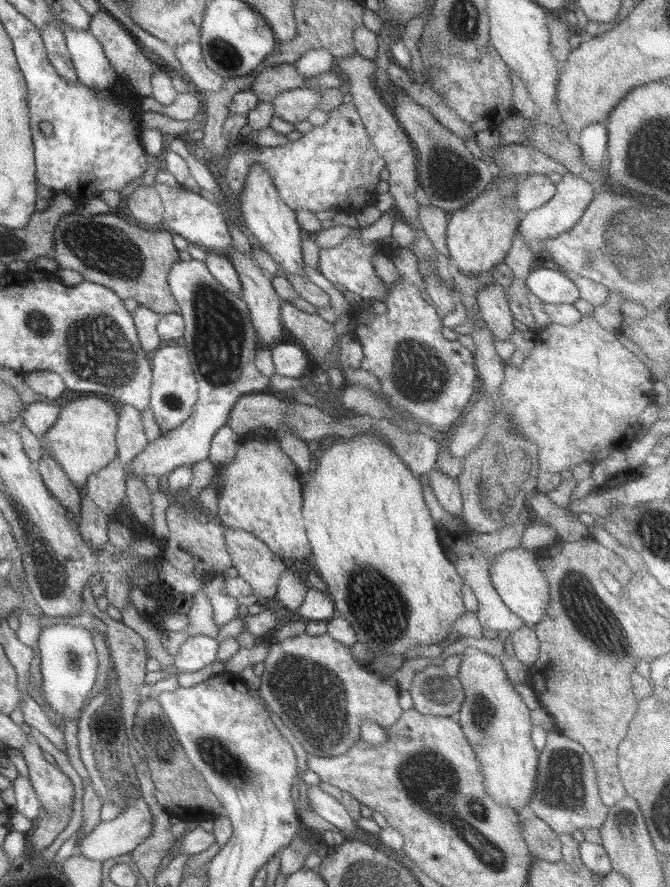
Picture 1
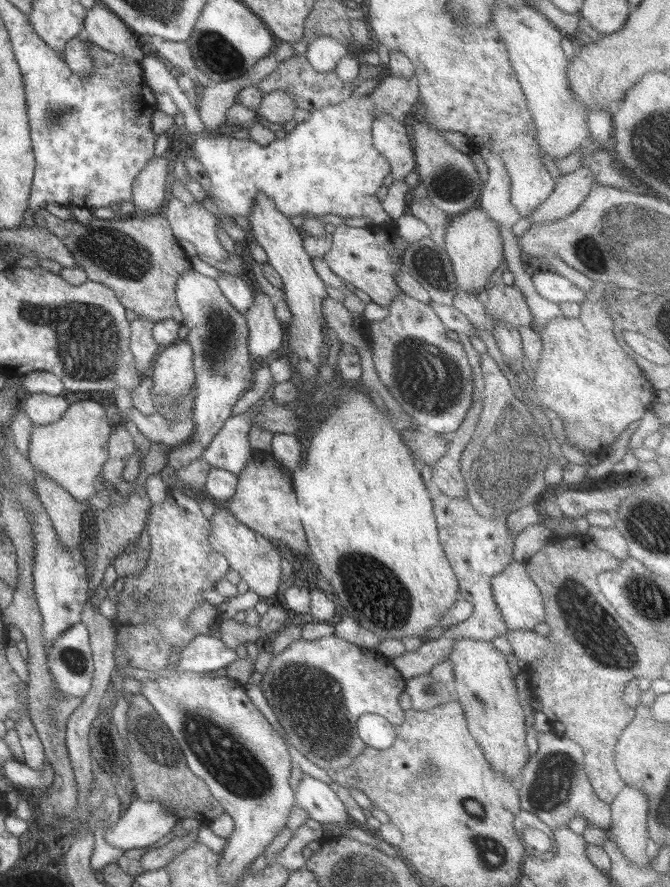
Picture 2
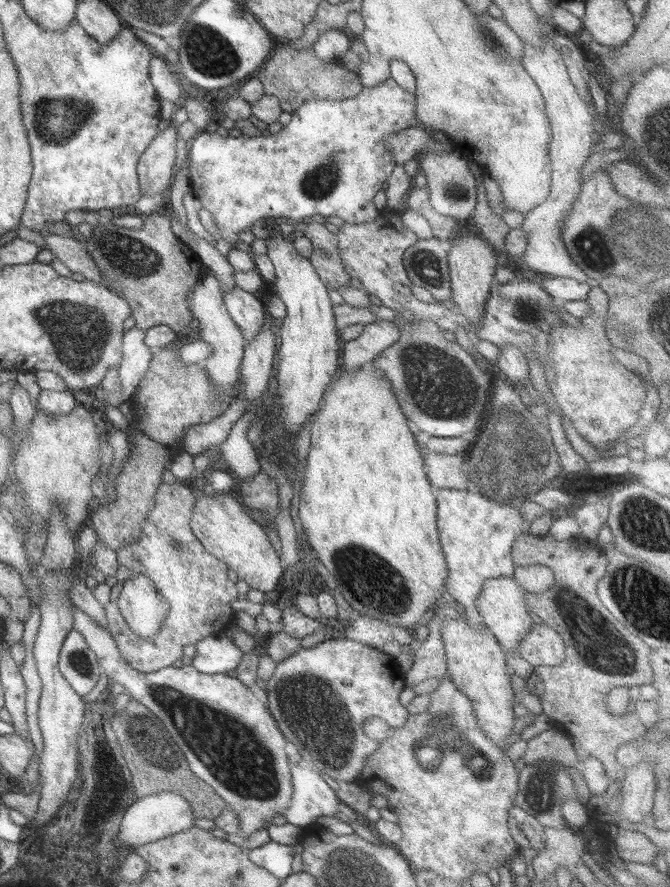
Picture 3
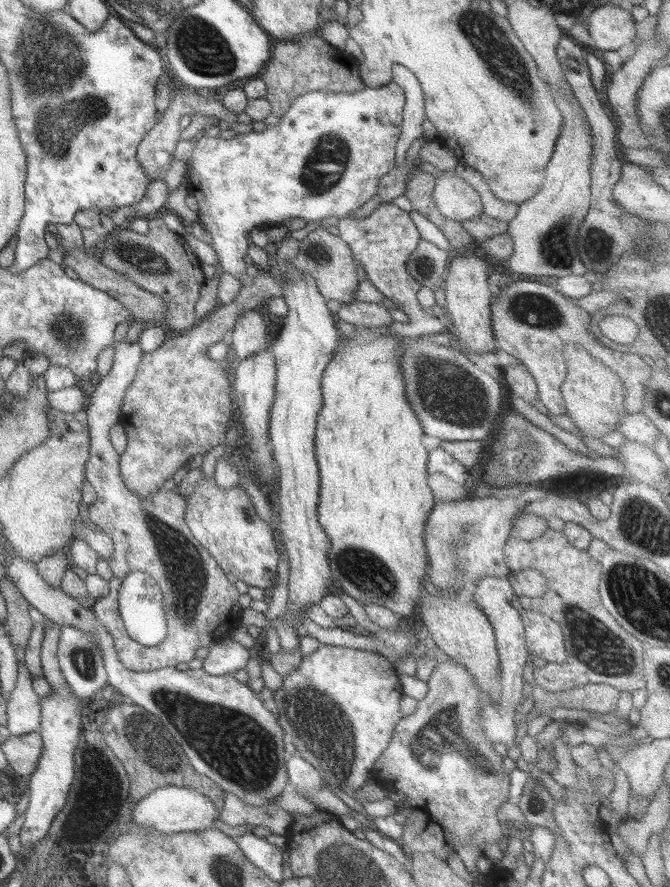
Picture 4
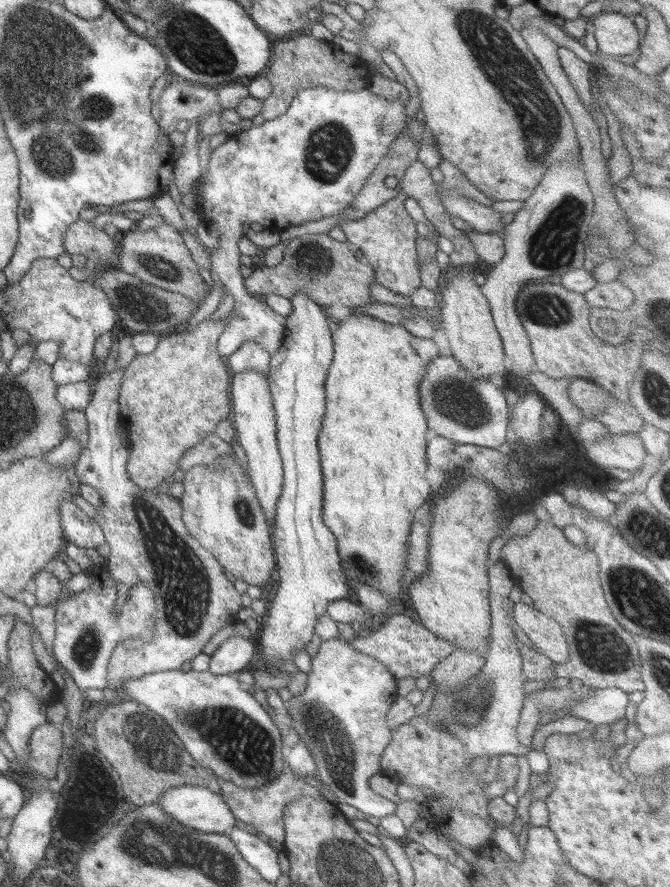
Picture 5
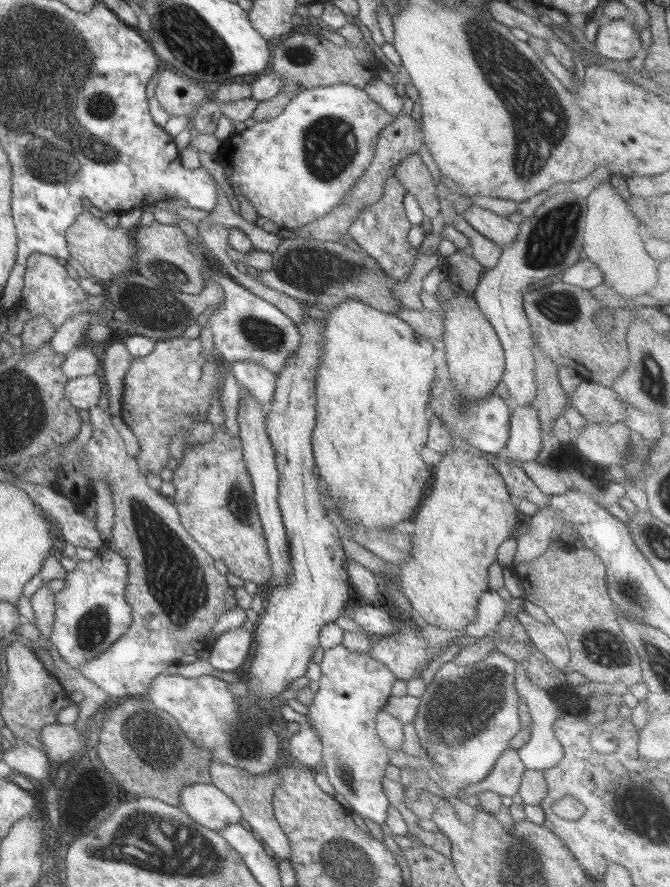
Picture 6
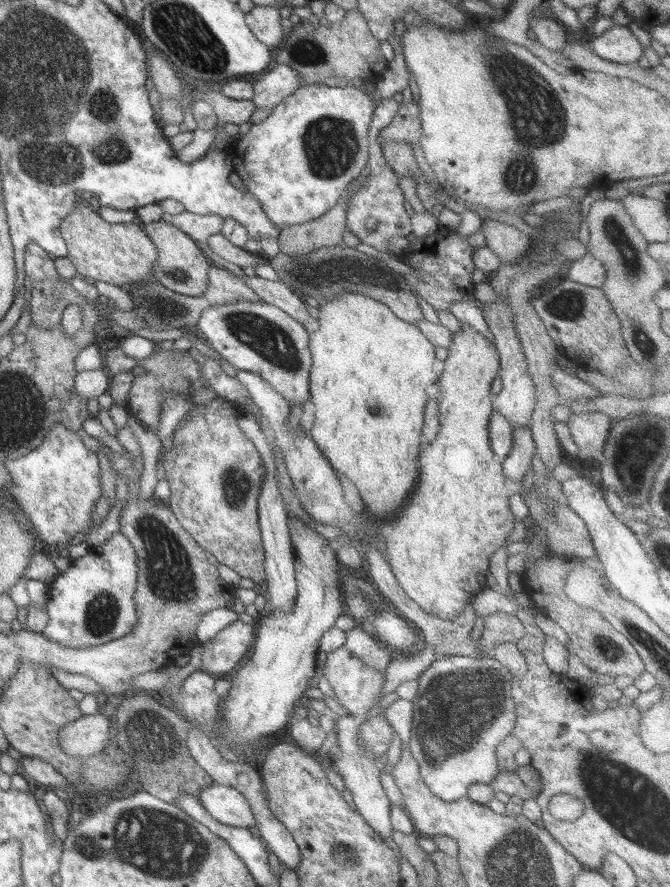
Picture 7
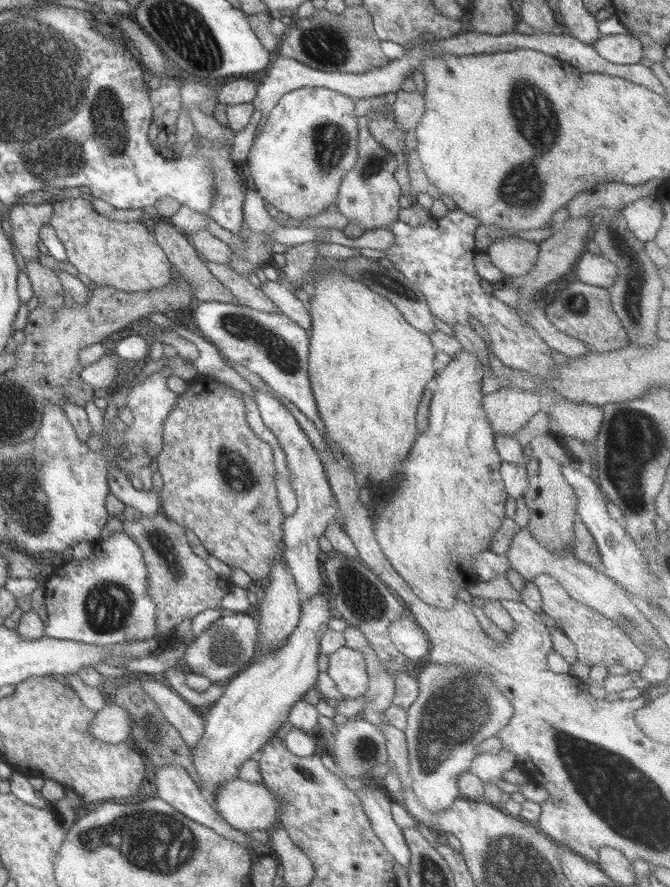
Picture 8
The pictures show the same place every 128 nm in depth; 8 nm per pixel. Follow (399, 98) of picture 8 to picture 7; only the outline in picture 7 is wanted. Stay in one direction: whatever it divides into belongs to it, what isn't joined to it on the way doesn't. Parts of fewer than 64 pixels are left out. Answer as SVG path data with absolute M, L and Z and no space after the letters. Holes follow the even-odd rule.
M415 101L401 102L399 104L396 116L386 128L382 128L379 134L380 144L388 141L391 135L396 141L405 145L411 145L417 142L421 136L422 124L420 122L420 113L422 108L418 107Z

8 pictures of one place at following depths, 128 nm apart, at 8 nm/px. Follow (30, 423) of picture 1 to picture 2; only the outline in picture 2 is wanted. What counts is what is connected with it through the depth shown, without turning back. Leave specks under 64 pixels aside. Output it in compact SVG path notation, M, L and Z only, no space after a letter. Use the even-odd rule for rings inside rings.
M25 394L21 397L20 408L32 419L34 426L53 424L63 417L69 404L66 398L49 394Z

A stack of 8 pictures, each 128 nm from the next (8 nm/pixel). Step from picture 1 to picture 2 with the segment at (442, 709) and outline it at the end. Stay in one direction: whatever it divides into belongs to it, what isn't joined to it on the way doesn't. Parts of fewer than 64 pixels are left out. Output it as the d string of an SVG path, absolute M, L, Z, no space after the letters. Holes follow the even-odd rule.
M430 674L405 679L405 691L410 694L412 711L425 713L442 703L456 699L454 692L440 682L434 682Z

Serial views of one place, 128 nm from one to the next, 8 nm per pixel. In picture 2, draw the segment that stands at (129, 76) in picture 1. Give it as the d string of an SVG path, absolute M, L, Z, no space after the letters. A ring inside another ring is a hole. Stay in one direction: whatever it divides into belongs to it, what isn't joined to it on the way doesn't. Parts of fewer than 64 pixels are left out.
M102 2L96 3L92 9L87 9L83 35L101 49L139 63L148 50L140 50L137 35Z

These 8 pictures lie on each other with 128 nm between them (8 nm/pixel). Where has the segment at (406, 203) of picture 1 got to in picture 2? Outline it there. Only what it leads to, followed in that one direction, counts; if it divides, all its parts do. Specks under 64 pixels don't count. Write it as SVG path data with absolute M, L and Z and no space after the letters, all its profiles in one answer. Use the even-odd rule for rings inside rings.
M376 116L376 120L372 122L374 146L388 159L394 181L404 181L407 174L416 168L414 149L408 132L409 126L392 116Z

